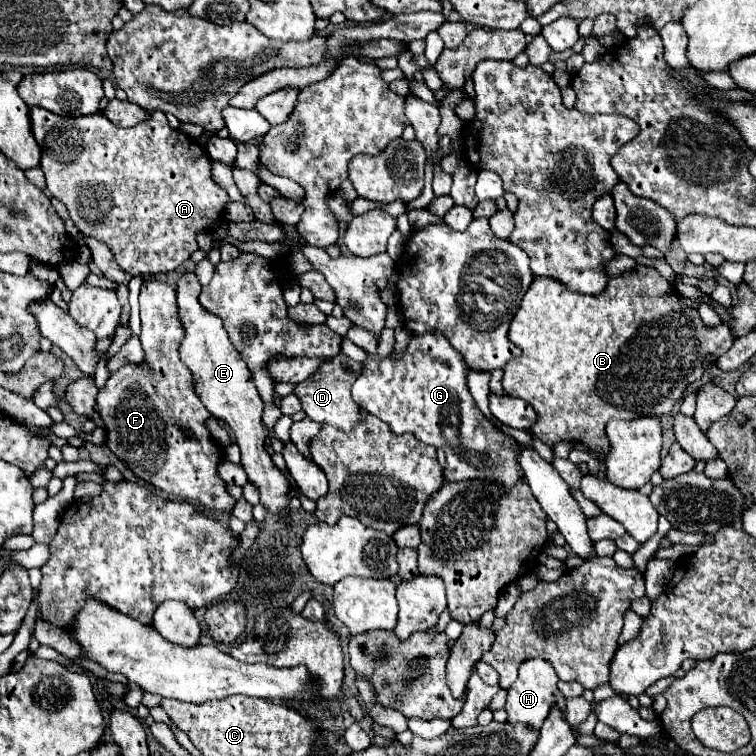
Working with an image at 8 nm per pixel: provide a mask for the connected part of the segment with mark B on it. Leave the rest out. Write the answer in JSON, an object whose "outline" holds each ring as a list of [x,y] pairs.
{"outline":[[[640,264],[622,276],[610,278],[606,290],[596,296],[564,290],[552,278],[534,278],[510,322],[508,338],[522,350],[522,356],[504,366],[502,386],[506,394],[526,400],[544,420],[544,428],[532,428],[532,434],[548,446],[560,440],[576,440],[588,446],[588,450],[602,454],[611,448],[604,430],[608,420],[670,414],[674,404],[684,396],[686,386],[702,376],[706,368],[704,356],[714,354],[718,358],[734,342],[726,324],[706,328],[698,310],[680,306],[674,288],[658,270]]]}

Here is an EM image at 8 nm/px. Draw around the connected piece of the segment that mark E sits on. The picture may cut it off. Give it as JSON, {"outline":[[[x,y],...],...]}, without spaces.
{"outline":[[[184,272],[176,280],[176,298],[178,298],[178,318],[184,326],[184,340],[180,344],[180,358],[182,362],[192,370],[194,374],[194,390],[198,392],[202,404],[210,410],[210,414],[222,422],[226,422],[234,434],[236,444],[242,452],[242,466],[248,474],[248,480],[258,486],[260,490],[260,502],[266,506],[272,514],[288,514],[286,506],[290,502],[288,498],[288,480],[282,476],[282,472],[272,464],[270,454],[266,452],[266,430],[262,424],[262,408],[264,402],[254,386],[254,380],[250,376],[250,370],[246,368],[246,362],[242,362],[240,354],[228,340],[228,334],[222,326],[222,320],[202,308],[198,302],[198,296],[202,292],[202,286],[198,282],[198,276],[192,272]]]}

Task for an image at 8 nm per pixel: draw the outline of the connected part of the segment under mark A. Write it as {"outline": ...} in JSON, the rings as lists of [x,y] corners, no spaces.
{"outline":[[[30,108],[30,118],[32,118],[32,132],[34,132],[34,138],[38,142],[38,146],[42,148],[42,158],[40,158],[40,168],[46,176],[46,188],[50,192],[50,196],[58,198],[66,208],[68,208],[68,214],[72,218],[72,222],[76,224],[76,228],[86,234],[86,236],[94,236],[96,240],[104,242],[118,266],[128,272],[130,276],[146,276],[146,274],[160,274],[160,272],[172,272],[176,270],[186,258],[190,258],[192,252],[196,252],[196,232],[198,230],[206,230],[206,232],[212,232],[214,226],[224,218],[224,204],[230,200],[226,190],[222,190],[214,180],[212,180],[212,172],[210,172],[210,158],[206,154],[206,150],[202,146],[198,146],[190,136],[186,136],[184,132],[180,130],[172,130],[168,126],[168,120],[166,120],[166,114],[160,112],[160,110],[154,110],[150,114],[150,118],[142,124],[136,124],[132,128],[120,128],[116,124],[112,124],[108,118],[104,118],[102,114],[90,114],[90,116],[80,116],[80,118],[70,118],[70,116],[58,116],[54,112],[48,112],[48,110],[42,110],[42,108]]]}

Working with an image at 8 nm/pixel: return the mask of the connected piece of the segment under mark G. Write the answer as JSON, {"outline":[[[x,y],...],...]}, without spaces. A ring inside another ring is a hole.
{"outline":[[[354,326],[346,338],[366,352],[362,374],[352,386],[356,404],[386,422],[394,434],[410,432],[426,444],[442,446],[446,452],[444,478],[448,482],[492,478],[492,482],[510,490],[522,480],[522,468],[518,464],[520,446],[480,412],[466,384],[470,368],[442,332],[412,336],[400,360],[392,356],[376,360],[378,338],[374,332]]]}

